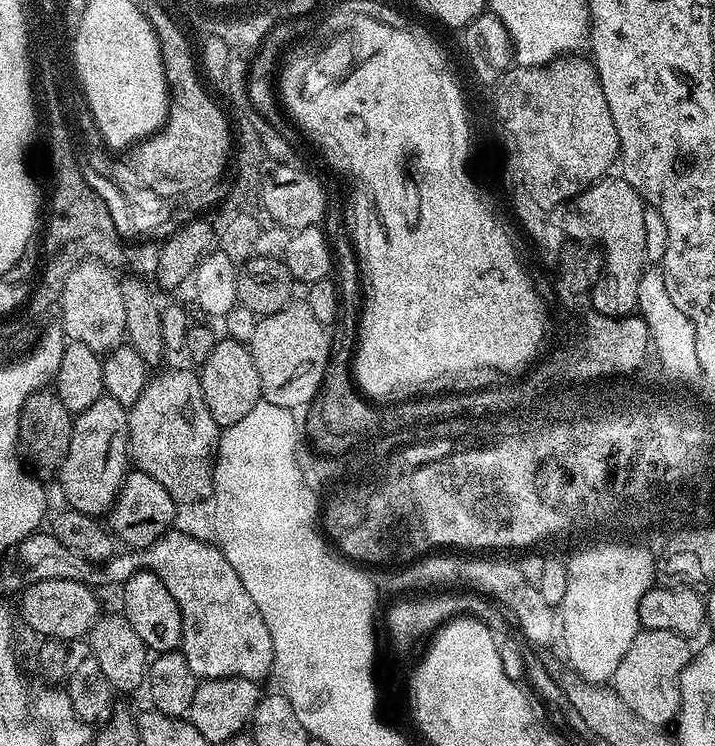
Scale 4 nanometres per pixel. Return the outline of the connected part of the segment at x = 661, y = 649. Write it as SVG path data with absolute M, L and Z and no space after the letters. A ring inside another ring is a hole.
M645 628L630 642L630 650L622 654L622 662L612 675L610 684L617 697L643 722L659 730L665 727L663 724L671 725L680 710L680 675L690 659L688 644L685 637L670 630Z

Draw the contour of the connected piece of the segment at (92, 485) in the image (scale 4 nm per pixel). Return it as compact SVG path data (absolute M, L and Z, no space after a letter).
M107 394L100 396L94 406L75 413L70 450L66 450L66 458L58 469L60 492L71 511L97 518L103 517L103 512L104 515L111 513L120 485L130 471L128 414L127 407Z

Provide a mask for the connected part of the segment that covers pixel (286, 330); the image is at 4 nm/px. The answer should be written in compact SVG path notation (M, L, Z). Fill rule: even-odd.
M291 302L277 313L259 317L254 338L250 341L251 348L255 379L263 400L293 410L311 404L328 365L330 332L314 318L307 303Z

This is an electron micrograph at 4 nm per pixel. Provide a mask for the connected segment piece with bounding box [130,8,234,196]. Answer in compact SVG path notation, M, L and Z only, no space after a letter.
M148 8L144 17L150 22L160 43L164 76L170 89L168 119L155 134L133 144L130 151L132 164L136 164L136 172L140 172L140 180L144 180L144 184L152 184L152 191L160 196L163 192L180 192L196 187L216 176L220 167L228 168L228 147L229 150L233 147L234 139L230 120L224 117L223 110L200 85L202 76L198 71L197 57L192 57L192 48L188 45L189 37L178 24L169 22L160 8Z

